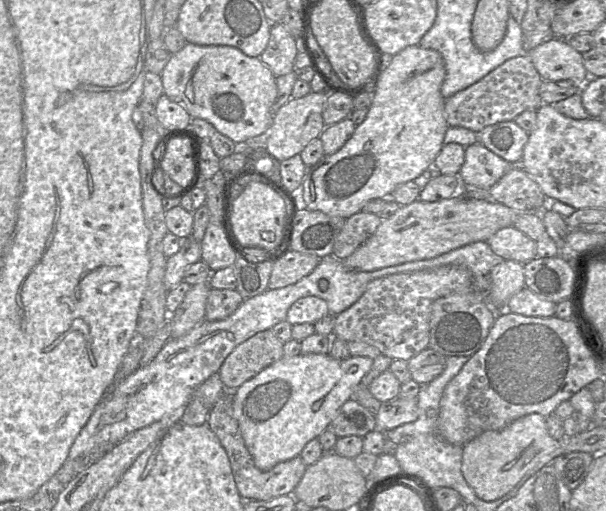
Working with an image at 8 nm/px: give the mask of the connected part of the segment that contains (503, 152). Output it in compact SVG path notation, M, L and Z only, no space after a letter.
M514 120L487 126L477 133L478 143L511 165L521 165L524 147L528 140L529 133Z

